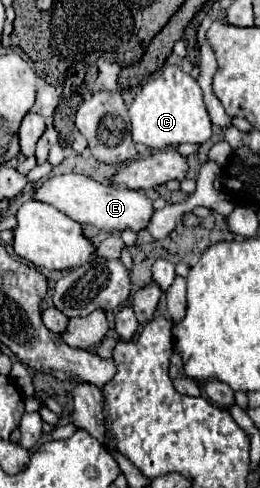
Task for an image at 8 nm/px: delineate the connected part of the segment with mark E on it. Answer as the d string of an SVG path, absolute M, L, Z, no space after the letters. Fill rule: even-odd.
M62 174L62 176L48 178L40 188L34 190L32 198L58 208L68 218L72 218L84 226L90 224L94 228L108 230L108 232L126 230L126 228L132 228L134 232L138 232L138 230L146 228L146 224L154 212L152 200L148 196L144 196L142 192L130 190L126 186L104 186L82 174Z

